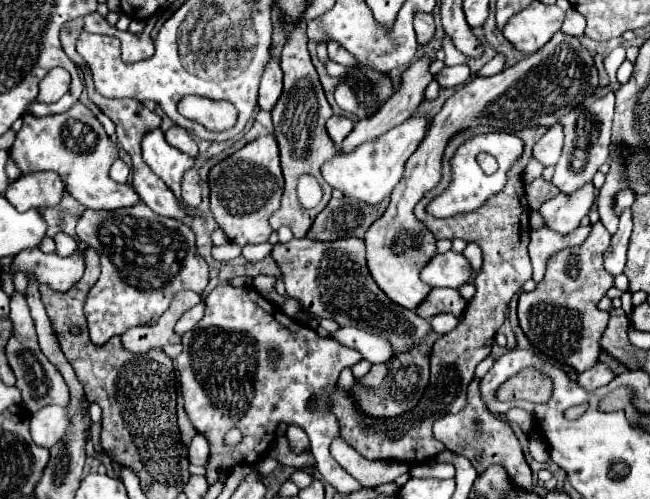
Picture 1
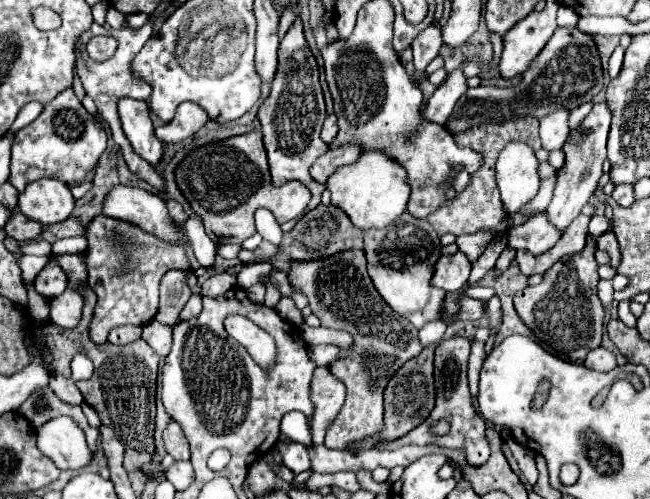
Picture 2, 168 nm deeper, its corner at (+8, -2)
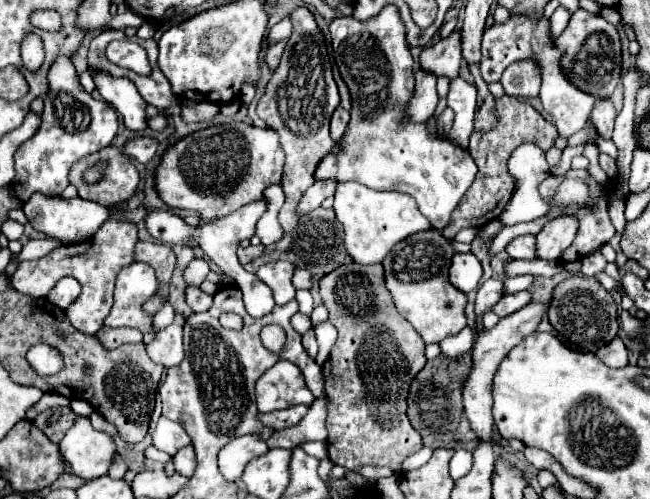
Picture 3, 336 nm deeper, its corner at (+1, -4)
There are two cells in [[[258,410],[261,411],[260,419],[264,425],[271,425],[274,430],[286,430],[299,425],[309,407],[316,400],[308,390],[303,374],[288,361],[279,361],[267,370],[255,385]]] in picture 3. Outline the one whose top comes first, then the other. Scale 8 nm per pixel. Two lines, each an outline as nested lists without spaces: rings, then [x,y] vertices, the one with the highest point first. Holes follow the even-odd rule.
[[[279,361],[255,385],[258,410],[276,412],[295,405],[311,407],[316,397],[308,390],[303,374],[288,361]]]
[[[295,405],[283,410],[276,410],[271,413],[261,413],[260,419],[264,425],[271,425],[274,430],[286,430],[299,425],[305,414],[309,411],[308,406]]]

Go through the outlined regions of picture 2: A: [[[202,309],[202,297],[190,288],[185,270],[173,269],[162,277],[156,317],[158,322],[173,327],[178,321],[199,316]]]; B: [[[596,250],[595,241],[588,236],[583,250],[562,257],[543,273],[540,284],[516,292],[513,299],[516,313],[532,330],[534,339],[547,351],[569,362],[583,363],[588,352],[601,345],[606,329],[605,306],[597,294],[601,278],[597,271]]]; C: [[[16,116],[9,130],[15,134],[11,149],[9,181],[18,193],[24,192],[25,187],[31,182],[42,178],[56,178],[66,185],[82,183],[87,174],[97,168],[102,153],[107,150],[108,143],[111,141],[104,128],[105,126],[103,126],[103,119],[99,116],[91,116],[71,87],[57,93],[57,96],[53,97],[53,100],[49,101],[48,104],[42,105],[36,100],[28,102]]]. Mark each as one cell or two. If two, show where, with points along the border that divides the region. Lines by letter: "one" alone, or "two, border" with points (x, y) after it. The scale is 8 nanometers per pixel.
A: two, border (194, 290), (179, 311), (179, 320)
B: one
C: two, border (43, 105), (40, 113), (15, 134)

